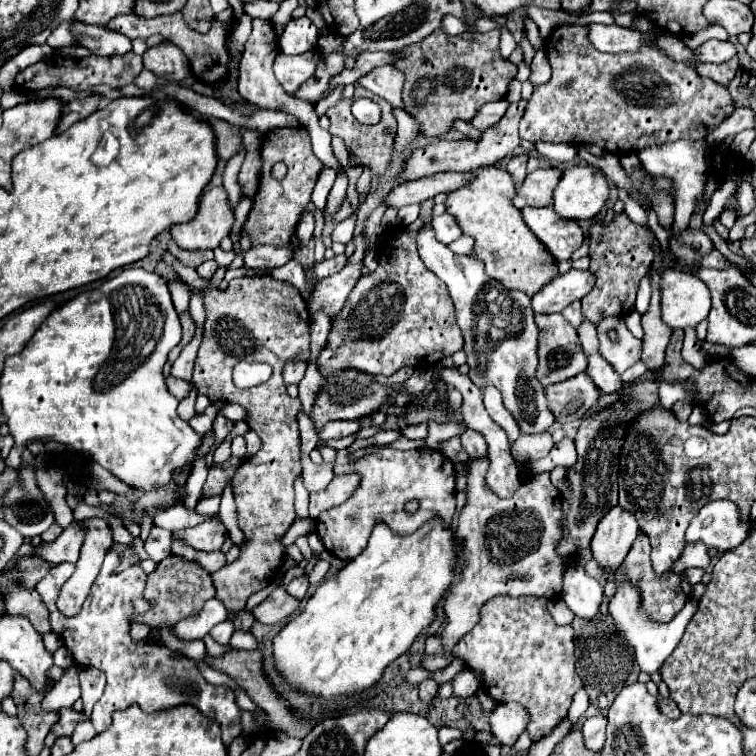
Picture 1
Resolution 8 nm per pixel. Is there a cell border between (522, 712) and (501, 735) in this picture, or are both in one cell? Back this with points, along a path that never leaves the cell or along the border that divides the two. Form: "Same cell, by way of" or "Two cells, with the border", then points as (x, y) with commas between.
Same cell, by way of (511, 724)

